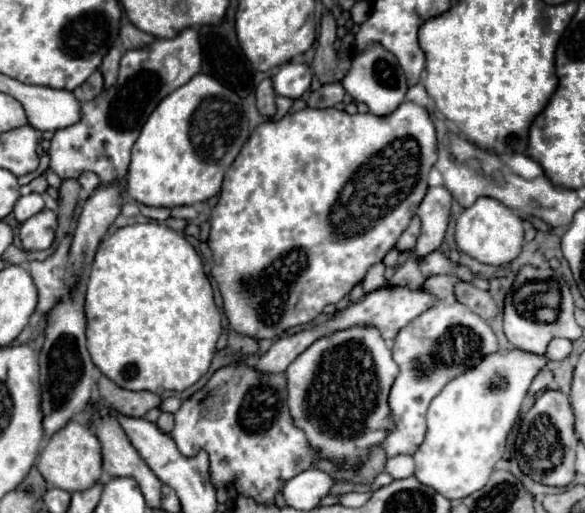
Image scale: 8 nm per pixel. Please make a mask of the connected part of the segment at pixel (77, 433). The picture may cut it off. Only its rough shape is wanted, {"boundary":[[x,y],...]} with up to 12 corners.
{"boundary":[[70,421],[38,457],[48,487],[68,493],[100,481],[100,443]]}

